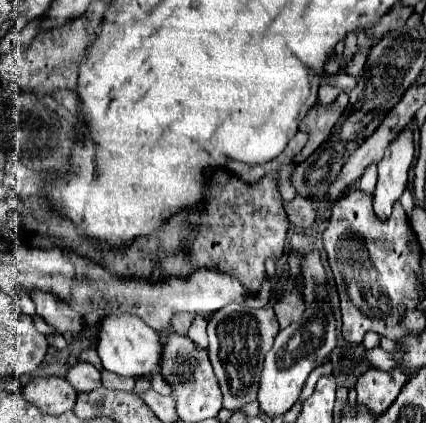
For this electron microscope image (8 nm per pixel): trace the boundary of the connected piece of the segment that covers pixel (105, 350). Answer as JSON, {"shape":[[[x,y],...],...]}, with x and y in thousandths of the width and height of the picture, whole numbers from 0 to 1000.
{"shape":[[[279,742],[279,747],[256,747],[242,757],[232,771],[232,809],[228,809],[228,837],[242,856],[242,870],[293,894],[336,894],[336,889],[359,889],[373,879],[378,865],[378,837],[383,837],[383,809],[378,794],[340,771],[331,752],[308,747],[308,742]]]}

